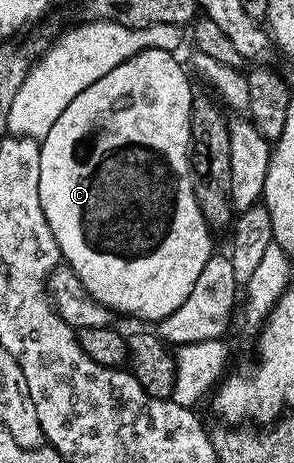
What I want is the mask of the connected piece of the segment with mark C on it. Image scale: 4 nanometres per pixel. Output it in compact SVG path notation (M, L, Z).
M147 48L136 56L124 60L124 64L116 64L108 76L96 80L64 112L60 112L60 120L48 128L48 132L40 139L40 208L44 208L44 216L56 242L62 252L65 265L71 266L78 279L84 284L92 297L104 304L112 312L118 310L122 314L131 314L134 318L143 318L146 322L157 324L176 312L192 292L193 284L200 277L204 264L215 253L216 247L210 239L212 227L204 220L194 195L194 175L190 173L190 82L186 79L186 70L173 58L166 48Z

